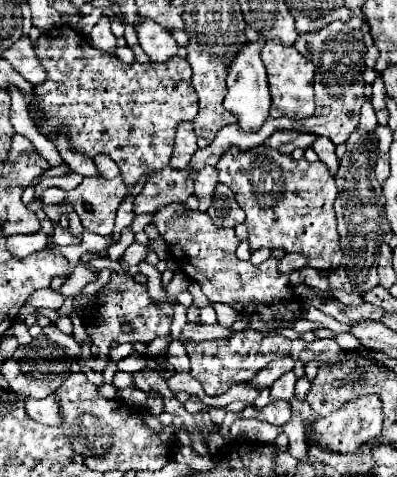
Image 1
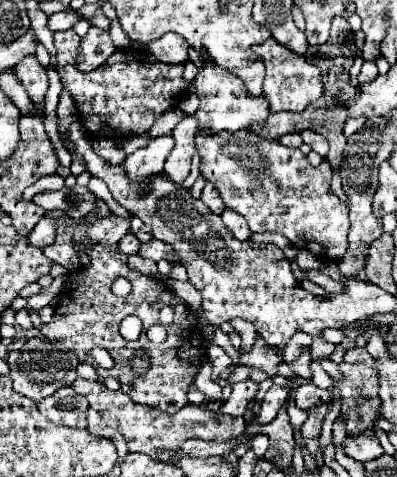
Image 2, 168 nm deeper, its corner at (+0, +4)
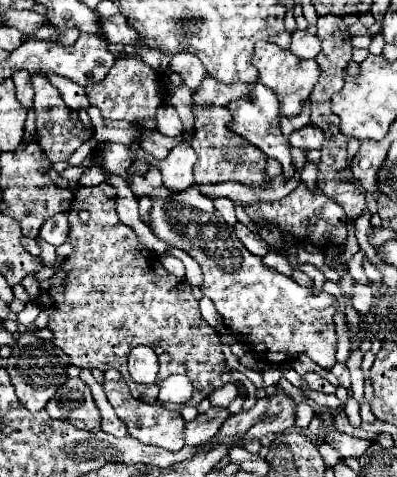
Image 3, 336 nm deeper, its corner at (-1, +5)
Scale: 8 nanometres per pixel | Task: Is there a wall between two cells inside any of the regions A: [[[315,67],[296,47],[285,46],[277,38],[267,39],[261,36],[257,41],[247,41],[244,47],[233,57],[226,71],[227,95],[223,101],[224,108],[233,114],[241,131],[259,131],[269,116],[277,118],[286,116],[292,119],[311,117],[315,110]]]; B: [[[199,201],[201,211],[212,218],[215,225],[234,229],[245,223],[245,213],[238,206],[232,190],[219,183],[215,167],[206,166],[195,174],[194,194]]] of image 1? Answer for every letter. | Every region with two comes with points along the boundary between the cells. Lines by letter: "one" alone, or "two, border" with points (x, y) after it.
A: two, border (265, 40), (260, 49), (259, 56), (267, 73), (270, 115)
B: two, border (219, 183), (215, 187), (211, 202), (205, 211)

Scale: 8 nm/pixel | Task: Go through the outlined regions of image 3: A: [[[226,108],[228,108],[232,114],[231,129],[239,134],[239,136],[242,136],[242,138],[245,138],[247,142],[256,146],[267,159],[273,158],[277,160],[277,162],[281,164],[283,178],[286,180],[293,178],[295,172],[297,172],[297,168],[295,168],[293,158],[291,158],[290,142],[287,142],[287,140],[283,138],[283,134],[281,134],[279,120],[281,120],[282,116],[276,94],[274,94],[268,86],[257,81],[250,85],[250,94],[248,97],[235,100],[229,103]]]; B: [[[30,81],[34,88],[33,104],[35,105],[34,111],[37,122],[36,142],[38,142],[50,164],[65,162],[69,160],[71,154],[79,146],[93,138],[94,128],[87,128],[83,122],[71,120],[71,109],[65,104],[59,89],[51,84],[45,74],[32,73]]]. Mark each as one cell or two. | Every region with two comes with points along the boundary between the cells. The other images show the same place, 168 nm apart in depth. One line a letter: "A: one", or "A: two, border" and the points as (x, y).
A: one
B: one

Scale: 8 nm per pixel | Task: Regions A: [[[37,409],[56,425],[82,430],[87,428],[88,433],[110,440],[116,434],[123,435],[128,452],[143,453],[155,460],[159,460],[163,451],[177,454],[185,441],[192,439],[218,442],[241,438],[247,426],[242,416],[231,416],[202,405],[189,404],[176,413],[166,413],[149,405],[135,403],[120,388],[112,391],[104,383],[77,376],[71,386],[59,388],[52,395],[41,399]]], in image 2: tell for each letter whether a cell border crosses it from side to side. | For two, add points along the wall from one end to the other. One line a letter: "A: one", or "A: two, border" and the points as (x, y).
A: two, border (71, 386), (87, 402), (87, 427)

